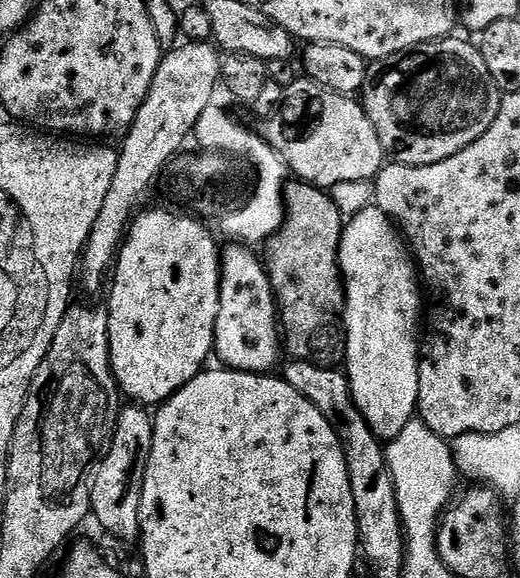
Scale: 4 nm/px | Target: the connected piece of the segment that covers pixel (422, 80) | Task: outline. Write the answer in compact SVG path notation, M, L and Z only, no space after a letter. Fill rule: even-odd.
M448 37L439 39L435 43L426 43L415 48L414 51L403 51L400 55L390 55L387 59L372 62L368 66L367 79L363 82L361 92L361 102L364 109L367 110L369 121L373 121L373 129L377 129L377 137L383 146L383 154L388 160L410 167L424 167L433 165L437 161L445 161L449 157L461 153L461 149L473 145L473 141L477 141L477 137L484 135L489 129L489 125L493 125L493 121L497 121L497 113L503 104L504 92L500 91L498 85L493 81L489 68L485 66L485 57L481 57L478 46L474 42L466 43L463 39L455 38Z

